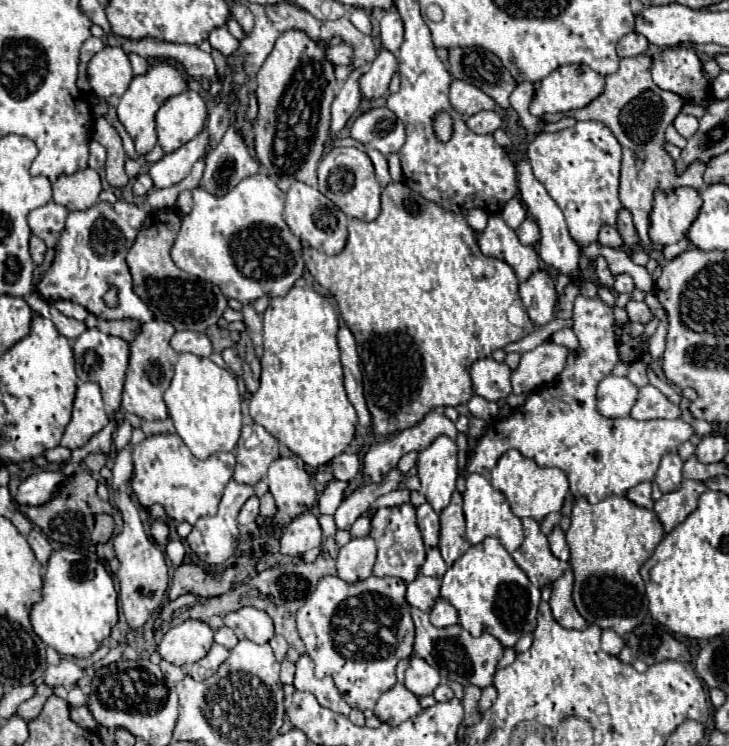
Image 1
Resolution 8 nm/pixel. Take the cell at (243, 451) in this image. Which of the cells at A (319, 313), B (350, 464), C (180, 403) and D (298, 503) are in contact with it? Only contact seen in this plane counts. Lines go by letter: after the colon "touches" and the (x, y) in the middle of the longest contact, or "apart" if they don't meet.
A: touches (269, 433)
B: apart
C: touches (238, 439)
D: touches (270, 463)

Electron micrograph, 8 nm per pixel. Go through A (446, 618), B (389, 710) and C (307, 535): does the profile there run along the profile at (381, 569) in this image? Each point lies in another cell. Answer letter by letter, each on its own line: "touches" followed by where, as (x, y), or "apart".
A: apart
B: apart
C: apart

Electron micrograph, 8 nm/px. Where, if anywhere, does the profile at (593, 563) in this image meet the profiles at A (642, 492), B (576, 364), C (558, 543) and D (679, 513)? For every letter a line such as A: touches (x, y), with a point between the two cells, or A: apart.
A: touches (636, 504)
B: touches (599, 500)
C: touches (568, 546)
D: touches (659, 520)

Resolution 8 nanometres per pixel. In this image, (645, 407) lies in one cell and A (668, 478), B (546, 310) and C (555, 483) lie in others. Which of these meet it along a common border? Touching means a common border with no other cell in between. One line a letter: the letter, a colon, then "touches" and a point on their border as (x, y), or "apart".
A: apart
B: apart
C: apart

